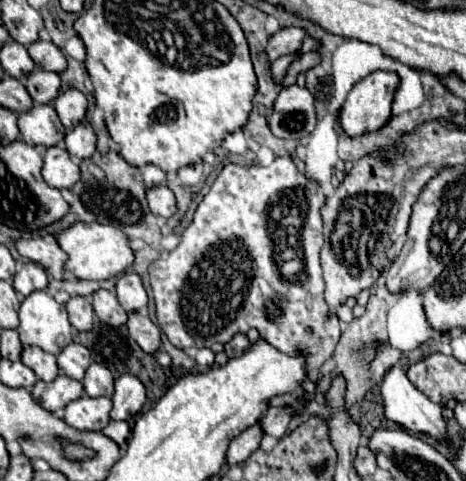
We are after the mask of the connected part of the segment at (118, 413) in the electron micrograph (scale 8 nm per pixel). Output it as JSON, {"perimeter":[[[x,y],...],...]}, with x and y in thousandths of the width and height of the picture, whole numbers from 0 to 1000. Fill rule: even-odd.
{"perimeter":[[[264,778],[247,790],[242,815],[242,852],[238,873],[268,873],[281,877],[311,840],[311,807],[285,778]]]}

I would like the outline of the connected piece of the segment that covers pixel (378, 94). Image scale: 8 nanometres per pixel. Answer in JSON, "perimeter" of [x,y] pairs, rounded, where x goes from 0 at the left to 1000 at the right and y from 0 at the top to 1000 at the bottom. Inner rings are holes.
{"perimeter":[[[809,146],[796,150],[788,162],[779,162],[775,170],[766,170],[758,179],[758,187],[749,191],[736,225],[732,225],[732,262],[749,283],[770,283],[796,270],[813,270],[818,262],[830,258],[830,249],[839,245],[839,220],[843,220],[843,204],[856,179],[856,158],[848,150],[835,146]]]}

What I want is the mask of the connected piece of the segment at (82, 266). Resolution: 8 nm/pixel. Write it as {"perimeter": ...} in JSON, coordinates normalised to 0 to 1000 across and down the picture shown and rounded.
{"perimeter":[[[161,462],[148,474],[127,478],[118,491],[122,507],[144,524],[144,545],[139,561],[152,565],[165,578],[182,582],[230,582],[264,561],[273,561],[285,549],[285,520],[273,507],[273,491],[260,486],[255,474],[234,470],[234,466],[212,466],[212,462]]]}

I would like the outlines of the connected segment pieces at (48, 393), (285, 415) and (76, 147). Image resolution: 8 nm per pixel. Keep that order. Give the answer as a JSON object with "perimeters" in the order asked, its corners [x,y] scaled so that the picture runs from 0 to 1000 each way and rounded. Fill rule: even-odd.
{"perimeters":[[[[127,778],[105,798],[92,794],[92,790],[79,790],[75,802],[71,802],[71,827],[97,852],[139,848],[152,832],[165,832],[174,823],[178,823],[178,798],[139,782],[139,778]]],[[[603,844],[603,848],[577,848],[569,869],[560,869],[560,890],[569,894],[569,902],[582,906],[607,906],[620,890],[620,877],[629,869],[629,848],[624,844]]],[[[174,249],[157,270],[139,279],[139,308],[157,328],[191,328],[204,312],[204,274],[191,254]]]]}

